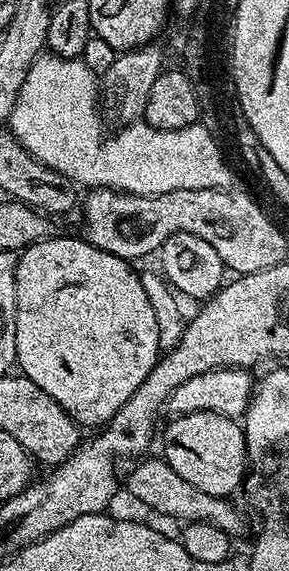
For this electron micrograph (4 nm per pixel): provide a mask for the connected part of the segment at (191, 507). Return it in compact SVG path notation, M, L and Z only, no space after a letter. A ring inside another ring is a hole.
M141 458L128 469L129 472L129 492L141 504L146 504L153 512L158 512L161 516L170 516L173 520L180 522L207 522L211 526L219 526L231 538L237 538L237 535L244 530L245 524L241 521L241 516L237 513L237 508L228 499L203 494L203 490L191 486L191 482L183 482L175 470L164 458L149 460L150 458Z

